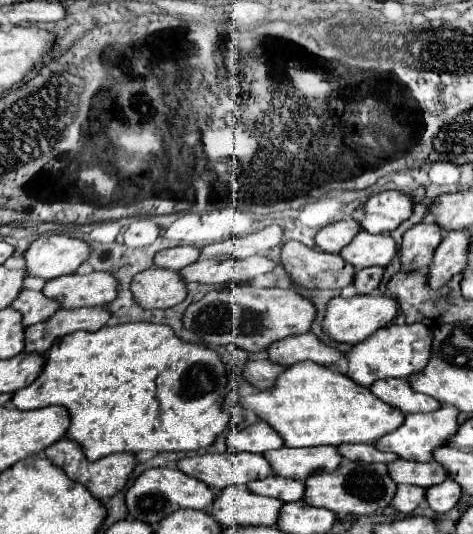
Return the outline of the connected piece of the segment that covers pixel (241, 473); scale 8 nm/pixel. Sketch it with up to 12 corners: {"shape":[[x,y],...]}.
{"shape":[[262,454],[190,456],[178,468],[216,490],[272,474]]}

